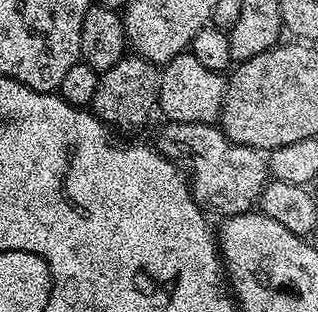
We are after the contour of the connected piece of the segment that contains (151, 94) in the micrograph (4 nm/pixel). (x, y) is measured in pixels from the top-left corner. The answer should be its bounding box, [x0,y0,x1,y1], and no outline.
[89,53,160,131]

